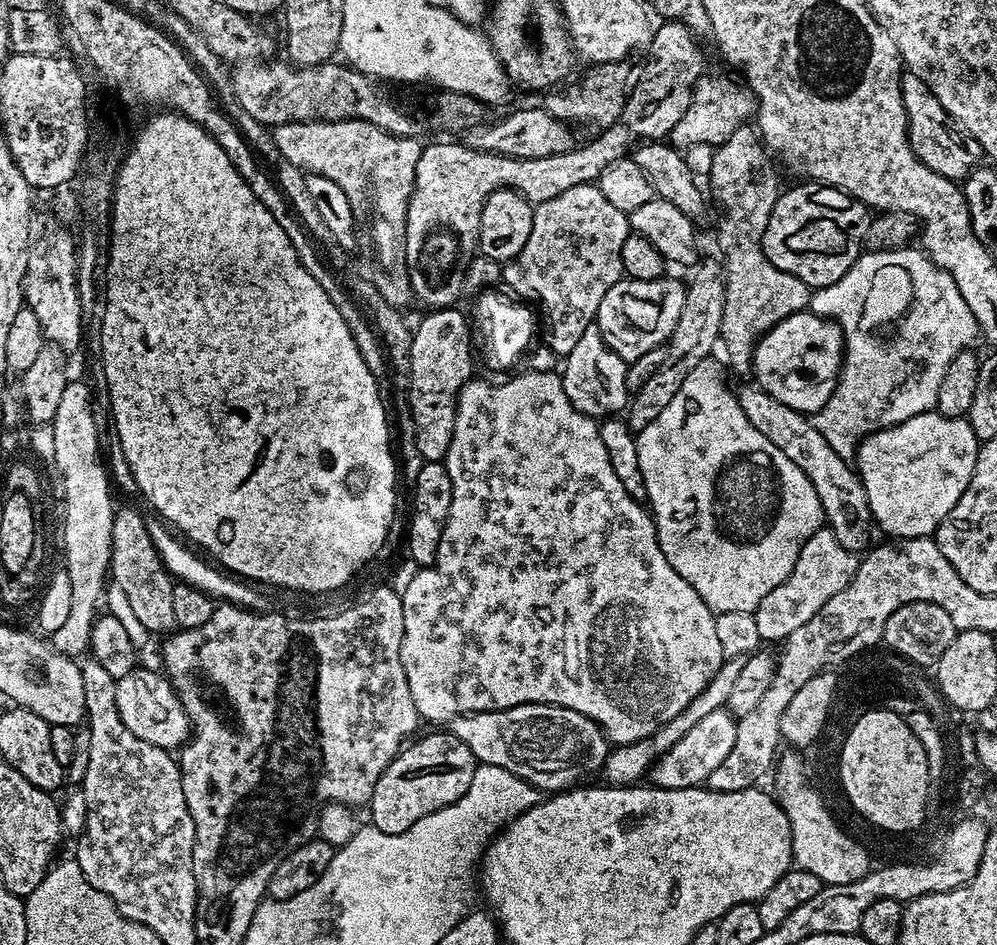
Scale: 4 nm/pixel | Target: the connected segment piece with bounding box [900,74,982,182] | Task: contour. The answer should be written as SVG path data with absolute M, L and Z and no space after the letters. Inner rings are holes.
M905 75L901 79L900 88L904 92L904 105L908 115L908 141L914 154L926 166L930 166L934 174L942 174L957 182L963 181L972 169L977 167L979 160L976 159L981 159L980 143L948 115L942 102L934 98L934 94L926 86L926 82L922 82L922 78Z

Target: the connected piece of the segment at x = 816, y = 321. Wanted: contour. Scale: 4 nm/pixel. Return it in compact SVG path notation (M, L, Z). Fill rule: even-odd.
M805 310L778 322L771 330L764 333L752 351L752 371L755 383L770 398L778 398L786 406L805 414L820 412L828 404L828 399L835 397L840 382L840 370L844 367L844 331L839 324L823 315L815 316L812 310Z

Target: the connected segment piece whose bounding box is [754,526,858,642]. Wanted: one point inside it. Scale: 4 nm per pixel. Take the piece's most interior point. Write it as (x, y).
(822, 567)

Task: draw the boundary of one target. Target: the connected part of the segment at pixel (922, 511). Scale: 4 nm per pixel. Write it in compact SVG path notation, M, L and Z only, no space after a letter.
M929 410L910 417L909 420L903 420L901 424L894 424L891 428L881 428L873 431L871 434L863 437L864 445L860 448L860 464L858 463L858 475L860 481L864 483L866 490L866 498L868 505L872 511L872 518L877 529L880 528L885 532L885 537L895 538L898 540L909 540L910 538L918 538L919 536L932 536L936 531L936 527L946 518L946 514L950 514L950 510L954 510L954 506L958 502L958 498L962 498L962 494L966 490L966 486L970 486L970 478L974 474L974 466L976 459L980 453L981 440L974 434L972 427L968 425L967 419L958 416L944 416L935 410Z

